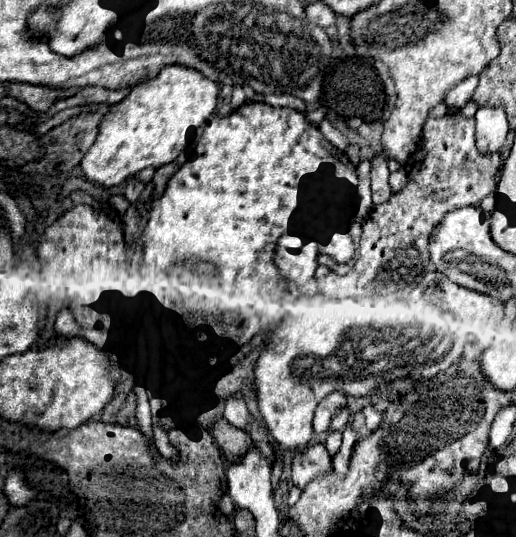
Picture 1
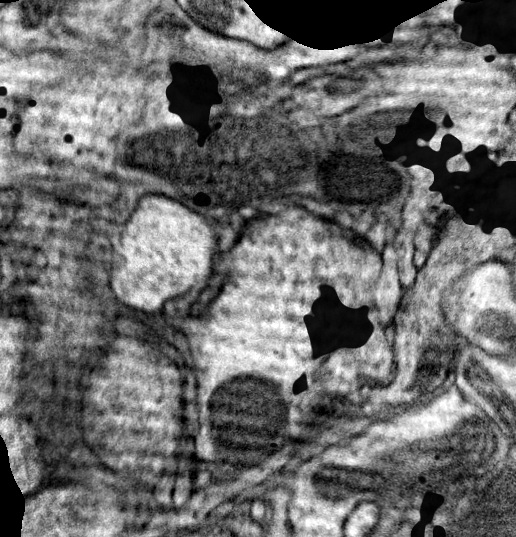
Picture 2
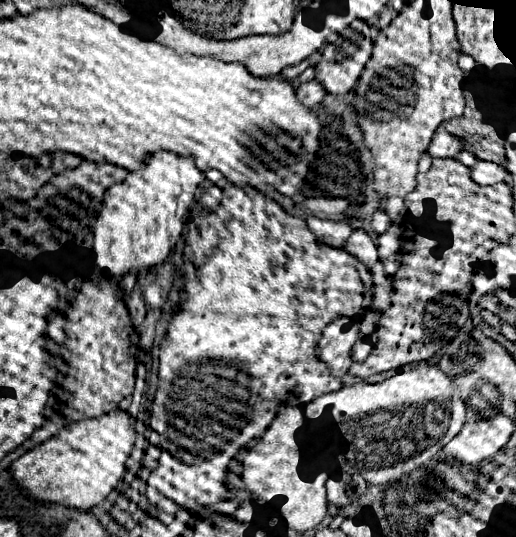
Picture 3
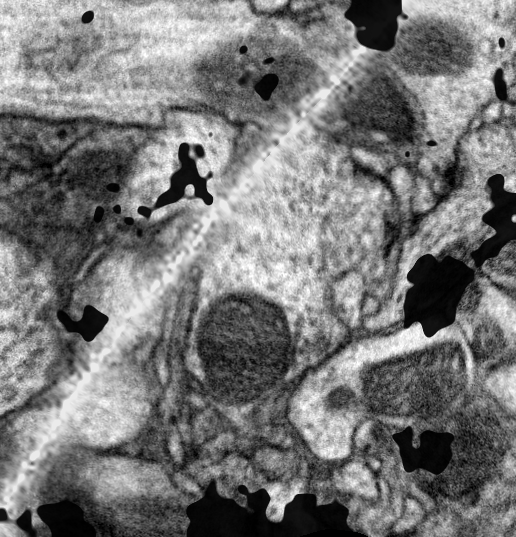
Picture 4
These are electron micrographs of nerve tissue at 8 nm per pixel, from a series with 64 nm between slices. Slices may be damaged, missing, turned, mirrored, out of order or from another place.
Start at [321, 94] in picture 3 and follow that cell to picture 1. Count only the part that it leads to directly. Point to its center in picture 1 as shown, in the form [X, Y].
[324, 17]

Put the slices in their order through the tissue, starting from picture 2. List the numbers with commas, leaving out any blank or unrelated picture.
2, 1, 4, 3

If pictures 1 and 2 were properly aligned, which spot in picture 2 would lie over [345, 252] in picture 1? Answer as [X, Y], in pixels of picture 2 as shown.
[385, 357]

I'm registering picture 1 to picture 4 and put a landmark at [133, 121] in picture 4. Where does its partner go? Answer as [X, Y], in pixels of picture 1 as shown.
[127, 84]

